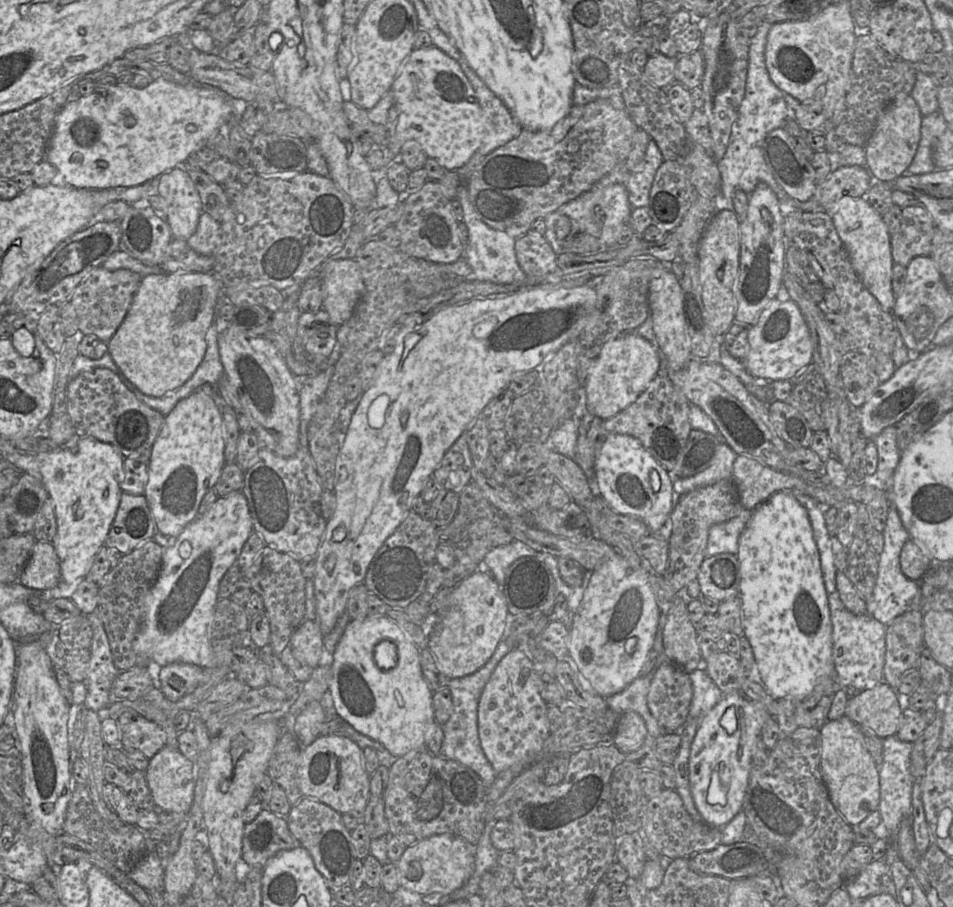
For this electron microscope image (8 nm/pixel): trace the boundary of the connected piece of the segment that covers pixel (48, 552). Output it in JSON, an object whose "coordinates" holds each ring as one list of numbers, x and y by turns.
{"coordinates":[[37,541,18,578,32,590,50,591,61,581,60,562,52,543]]}

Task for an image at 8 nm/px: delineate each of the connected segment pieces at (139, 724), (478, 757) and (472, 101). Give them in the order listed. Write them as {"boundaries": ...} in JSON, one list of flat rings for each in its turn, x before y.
{"boundaries":[[[134,710,123,712,117,717,122,749,137,749,148,759,166,746,167,735,155,722]],[[504,639,498,644,489,661,478,671,463,677,450,680,448,688,453,699,453,711,449,719,443,724,444,738,440,754,460,762,474,770,482,779,484,786,488,789,496,779,497,773,487,759,479,738,478,732,478,706,485,685,490,679,493,671,500,660,512,649]],[[430,46,427,48,413,49,409,54,409,56,406,58,406,60,403,62,390,90,393,93,394,103,396,104,398,109,398,119,396,122,396,127,395,123,391,124,387,123,386,125,384,125,389,130,388,144,387,147,377,147,377,148,388,148,388,150,394,156,399,156,402,145,408,140,415,140,421,145,424,152,429,158,436,159,438,163,447,171,454,171,464,166,475,154,475,152,479,149,485,133,485,126,483,121,483,115,481,112,481,107,479,106,478,100,476,98,476,93,472,88,472,85,470,84,466,75,464,74,461,66,458,64,458,62,453,58,451,58,450,56,448,56,439,48,435,46]]]}

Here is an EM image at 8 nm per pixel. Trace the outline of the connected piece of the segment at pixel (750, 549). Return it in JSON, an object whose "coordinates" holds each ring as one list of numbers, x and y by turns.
{"coordinates":[[779,491,762,503,740,535,738,552,743,634,748,639,766,690,774,699,802,701,825,679,834,678,832,624,819,551,806,509,790,492]]}

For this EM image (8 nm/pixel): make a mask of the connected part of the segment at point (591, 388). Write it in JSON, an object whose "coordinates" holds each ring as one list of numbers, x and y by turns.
{"coordinates":[[627,332,609,340,589,368,586,380,588,411,604,420,613,417,633,403,662,368,657,347,635,332]]}

